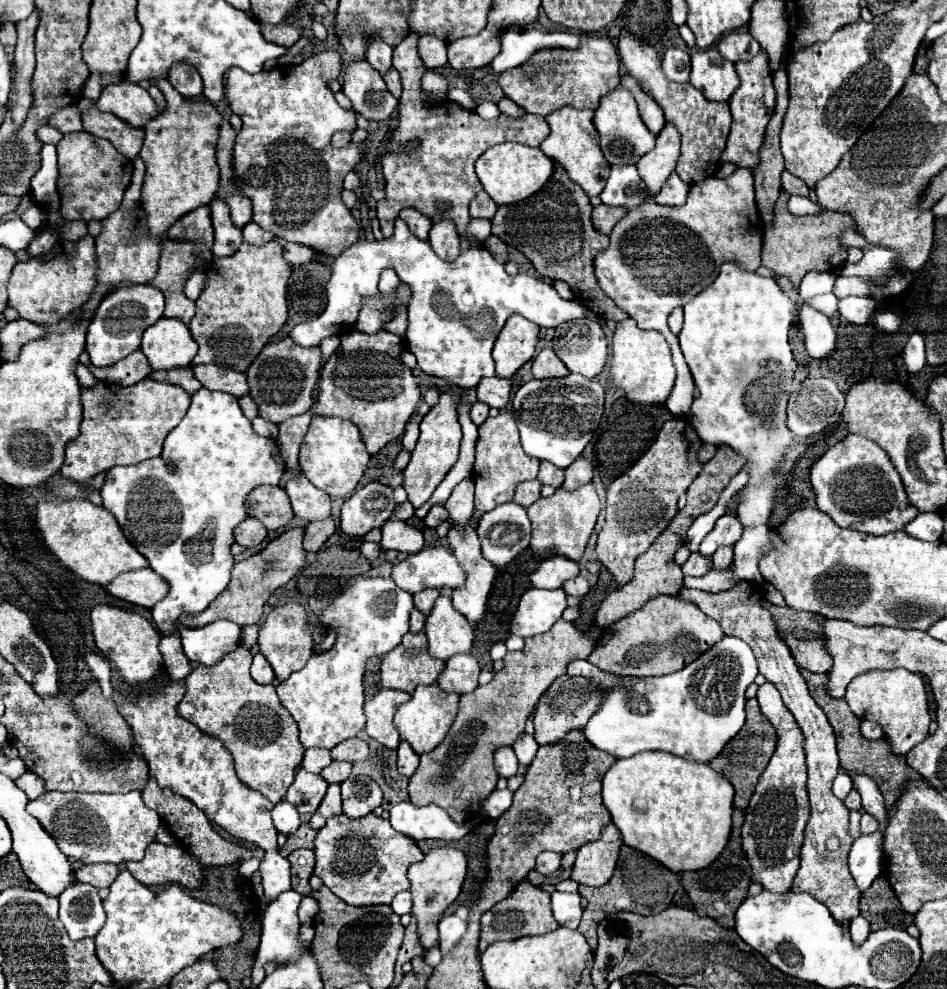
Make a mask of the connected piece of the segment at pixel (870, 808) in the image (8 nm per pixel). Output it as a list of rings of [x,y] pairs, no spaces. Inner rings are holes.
[[[850,774],[850,776],[852,776],[852,782],[854,782],[854,788],[862,796],[864,812],[868,812],[870,816],[874,816],[878,820],[878,830],[884,834],[884,828],[888,824],[888,810],[884,806],[884,798],[880,796],[880,790],[876,788],[876,782],[872,782],[864,774]]]

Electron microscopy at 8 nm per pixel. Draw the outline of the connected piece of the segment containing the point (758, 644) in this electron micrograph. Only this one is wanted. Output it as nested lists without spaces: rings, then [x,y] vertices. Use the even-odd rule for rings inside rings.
[[[740,582],[732,590],[722,592],[722,594],[708,594],[700,590],[684,590],[680,592],[686,600],[694,602],[706,616],[714,618],[724,634],[732,634],[742,638],[752,650],[758,660],[758,670],[760,674],[766,676],[768,682],[772,682],[786,708],[792,712],[796,718],[800,730],[804,732],[804,752],[806,752],[806,764],[808,764],[808,796],[810,796],[810,820],[804,830],[804,844],[800,852],[800,870],[792,882],[792,892],[808,892],[816,896],[822,904],[828,906],[832,916],[836,920],[852,920],[858,916],[858,900],[860,900],[860,890],[854,884],[854,878],[850,876],[848,870],[848,850],[852,846],[852,838],[848,836],[848,808],[844,806],[842,800],[838,800],[832,792],[832,782],[836,774],[840,772],[838,766],[838,754],[836,754],[836,740],[832,726],[828,724],[828,718],[824,712],[818,708],[818,704],[812,700],[804,678],[800,676],[798,664],[792,660],[792,654],[788,652],[786,644],[780,640],[776,632],[776,624],[766,612],[766,608],[760,604],[764,598],[764,592],[758,584],[754,582]],[[830,836],[836,836],[840,840],[840,846],[836,850],[826,848],[826,840]]]

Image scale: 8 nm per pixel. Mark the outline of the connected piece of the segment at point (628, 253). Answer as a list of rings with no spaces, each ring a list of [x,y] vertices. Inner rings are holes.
[[[738,168],[728,178],[712,176],[708,180],[702,180],[700,184],[692,184],[688,192],[688,200],[682,206],[660,206],[656,202],[644,202],[640,204],[640,208],[630,210],[624,216],[624,220],[620,220],[620,224],[616,224],[616,228],[612,230],[610,246],[604,252],[600,252],[594,260],[596,278],[600,288],[606,292],[606,296],[612,298],[616,306],[622,308],[628,316],[632,316],[640,328],[658,330],[664,334],[674,356],[674,366],[678,370],[674,390],[666,400],[666,406],[674,416],[688,416],[694,400],[692,398],[694,380],[680,352],[678,336],[672,334],[666,324],[666,318],[676,306],[684,306],[698,292],[710,286],[716,280],[720,266],[724,262],[732,260],[748,270],[758,270],[760,250],[762,250],[762,230],[764,230],[764,224],[756,210],[752,170]]]

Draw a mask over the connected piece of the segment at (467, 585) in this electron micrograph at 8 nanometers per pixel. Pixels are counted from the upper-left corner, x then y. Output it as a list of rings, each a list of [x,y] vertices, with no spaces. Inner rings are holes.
[[[472,516],[462,530],[454,524],[454,520],[450,520],[450,530],[448,530],[448,548],[452,548],[452,554],[458,558],[460,566],[464,568],[464,574],[466,574],[464,586],[452,590],[450,598],[454,602],[454,608],[458,612],[462,612],[470,620],[470,624],[476,624],[484,616],[486,602],[488,602],[488,592],[490,592],[494,576],[496,576],[496,566],[482,556],[482,550],[480,550],[482,544],[480,544],[480,538],[476,534],[476,526],[478,526],[478,520]]]

